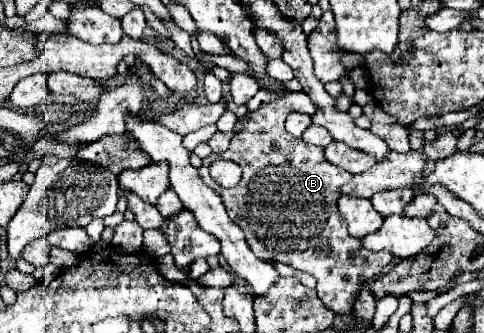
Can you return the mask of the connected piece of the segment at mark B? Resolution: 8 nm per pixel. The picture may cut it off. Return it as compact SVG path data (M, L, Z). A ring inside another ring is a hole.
M290 93L262 105L258 111L250 113L250 121L232 137L224 153L212 153L202 161L200 177L208 187L220 193L230 219L244 229L246 243L258 259L280 261L314 275L318 281L318 297L324 305L336 315L348 315L352 313L362 285L378 277L394 257L386 251L368 253L360 239L350 237L336 209L336 201L342 185L350 181L352 175L326 161L322 147L306 145L284 129L284 121L292 111L316 113L306 93ZM216 159L230 159L242 167L242 179L236 187L224 189L214 183L208 167ZM276 249L280 249L280 253Z

